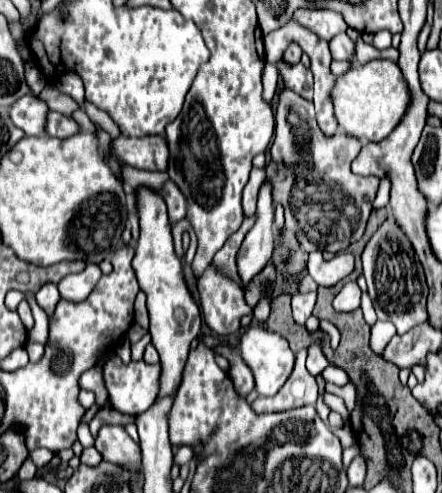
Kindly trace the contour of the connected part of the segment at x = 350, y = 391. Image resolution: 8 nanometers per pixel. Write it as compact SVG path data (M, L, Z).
M327 382L327 392L341 396L345 400L345 404L347 404L349 410L355 408L355 400L357 400L357 388L355 388L355 384L349 382L347 386L335 386L335 384Z

